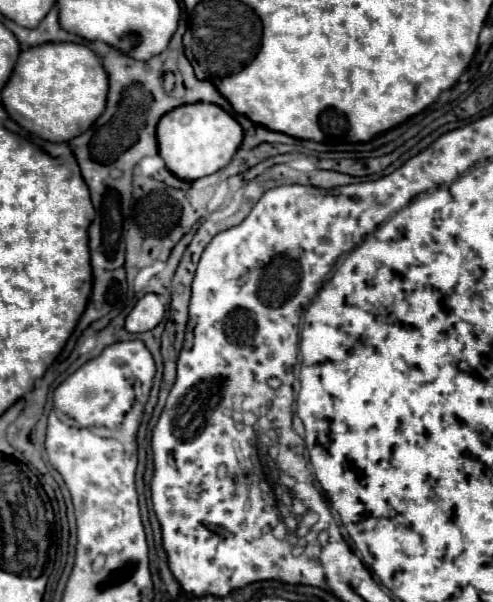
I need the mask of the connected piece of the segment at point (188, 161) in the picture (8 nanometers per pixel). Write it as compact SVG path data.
M195 102L167 112L157 124L157 144L165 166L181 180L193 182L197 178L215 174L225 168L243 140L241 124L215 104Z

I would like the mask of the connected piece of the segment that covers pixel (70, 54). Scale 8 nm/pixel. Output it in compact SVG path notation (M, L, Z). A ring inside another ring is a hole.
M53 42L53 44L41 44L37 48L27 48L21 52L17 66L13 70L13 76L9 78L7 86L3 88L3 106L7 114L25 130L43 134L45 140L51 142L67 142L73 136L79 136L85 132L97 116L105 110L107 100L107 74L97 60L97 56L83 44L73 42Z

